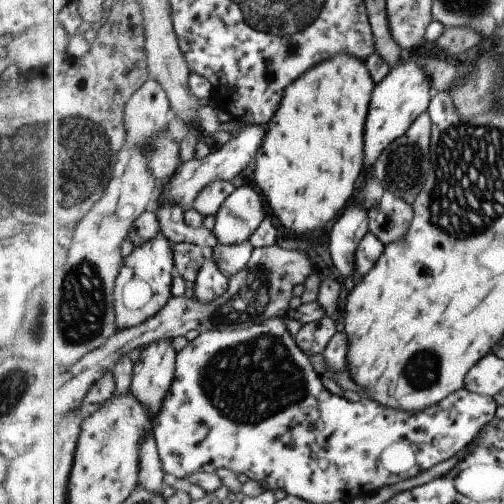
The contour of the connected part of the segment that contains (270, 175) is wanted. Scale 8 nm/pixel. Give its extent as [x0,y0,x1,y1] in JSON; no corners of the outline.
[253,53,378,237]

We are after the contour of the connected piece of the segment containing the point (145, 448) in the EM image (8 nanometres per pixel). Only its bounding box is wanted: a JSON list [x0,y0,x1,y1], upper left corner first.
[140,428,165,496]

